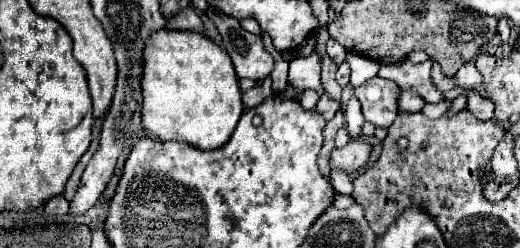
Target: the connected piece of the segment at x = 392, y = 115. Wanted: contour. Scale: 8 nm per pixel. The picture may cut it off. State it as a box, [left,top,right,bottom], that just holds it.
[353,76,398,128]

